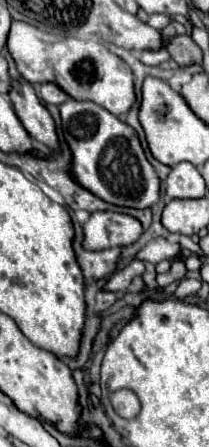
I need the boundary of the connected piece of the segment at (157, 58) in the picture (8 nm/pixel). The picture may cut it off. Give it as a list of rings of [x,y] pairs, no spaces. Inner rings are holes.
[[[160,49],[160,51],[142,51],[140,55],[140,61],[144,65],[160,65],[164,61],[170,59],[170,53],[166,49]]]

